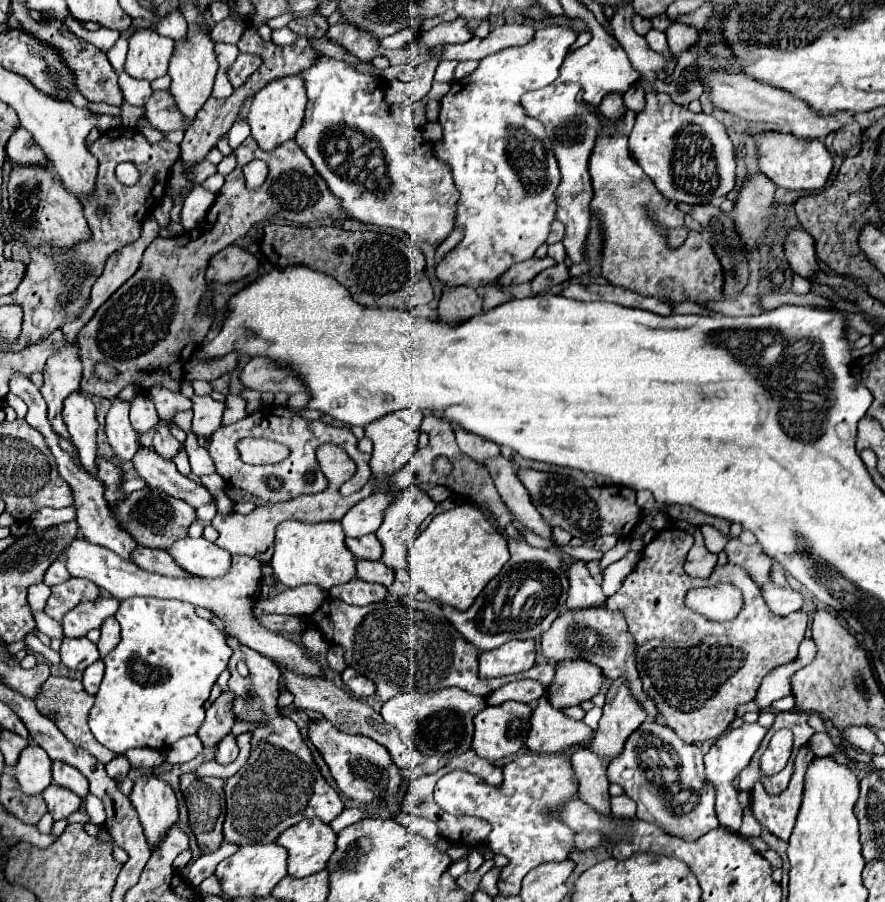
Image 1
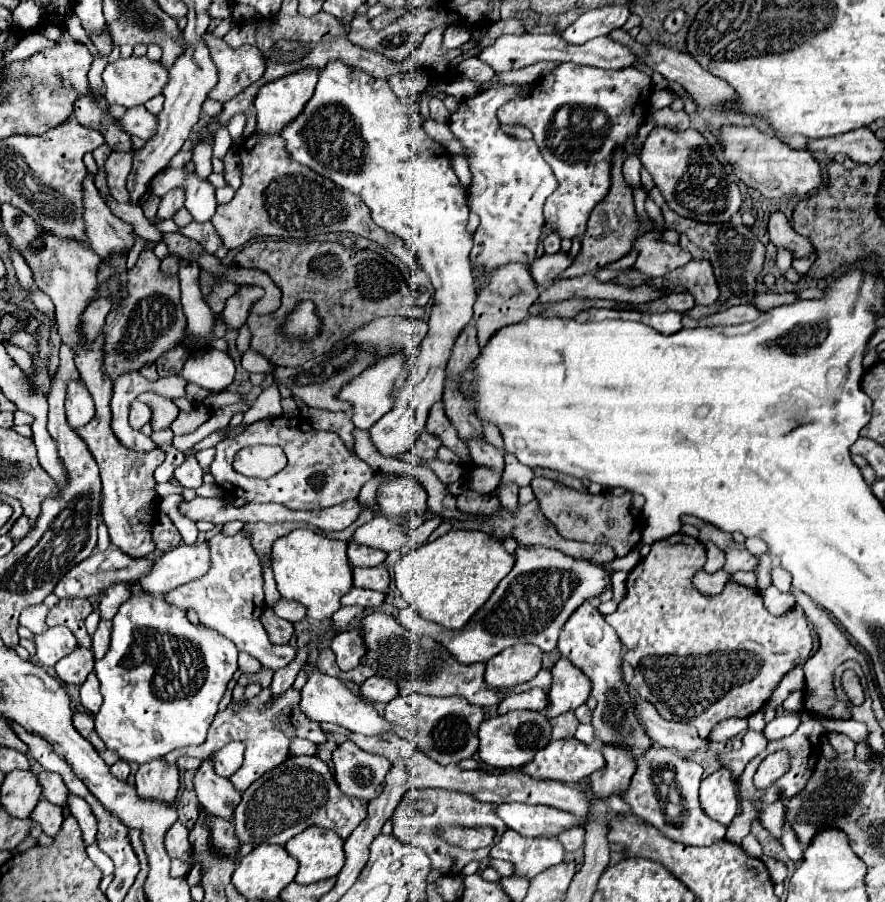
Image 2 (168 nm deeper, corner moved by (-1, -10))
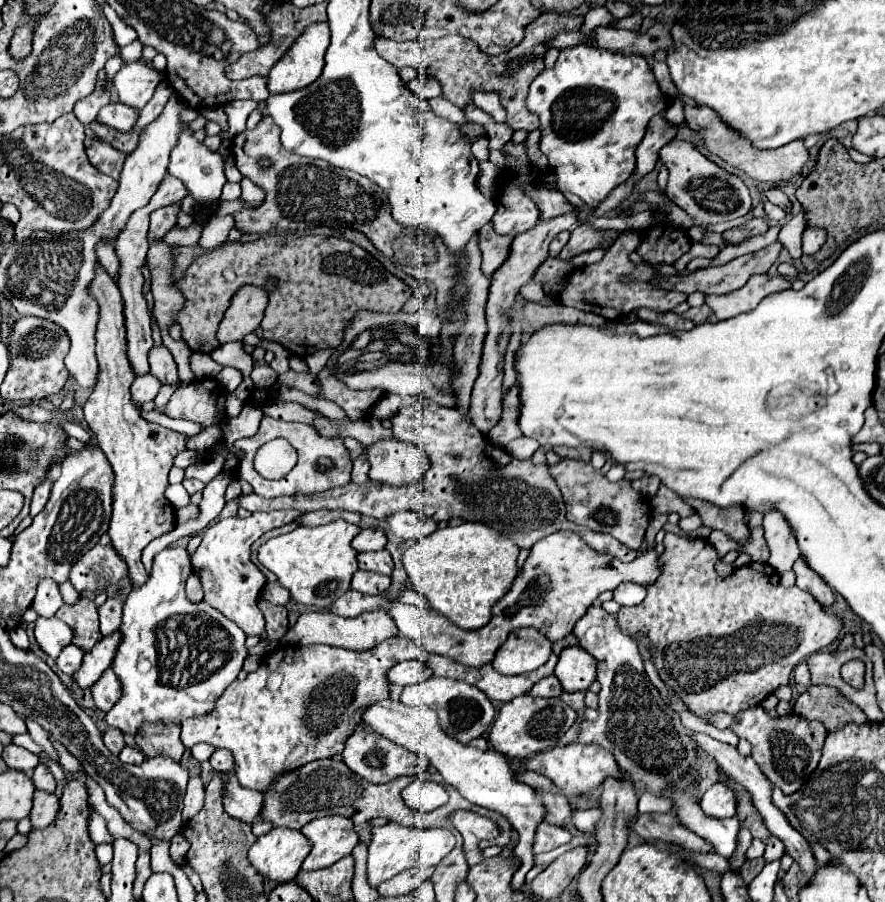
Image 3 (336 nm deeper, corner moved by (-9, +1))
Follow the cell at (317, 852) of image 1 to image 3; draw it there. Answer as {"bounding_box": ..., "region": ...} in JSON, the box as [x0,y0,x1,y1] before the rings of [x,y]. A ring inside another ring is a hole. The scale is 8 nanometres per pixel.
{"bounding_box":[302,815,358,871],"region":[[[332,815],[306,823],[302,835],[312,843],[312,851],[302,863],[304,871],[316,871],[334,865],[338,859],[352,853],[358,845],[358,833],[350,819]]]}

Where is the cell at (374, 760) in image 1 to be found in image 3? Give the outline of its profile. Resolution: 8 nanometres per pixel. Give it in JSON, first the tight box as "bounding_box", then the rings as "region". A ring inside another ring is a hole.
{"bounding_box":[342,729,428,783],"region":[[[356,729],[348,741],[346,741],[346,749],[342,751],[342,759],[344,763],[362,779],[370,781],[370,783],[388,783],[396,777],[402,775],[420,775],[428,769],[428,761],[416,753],[410,753],[408,749],[392,743],[390,739],[378,735],[378,733],[368,733],[364,729]]]}

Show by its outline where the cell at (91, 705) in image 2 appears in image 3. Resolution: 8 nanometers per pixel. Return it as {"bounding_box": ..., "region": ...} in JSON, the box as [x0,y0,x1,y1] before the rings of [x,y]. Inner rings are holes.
{"bounding_box":[90,669,120,711],"region":[[[106,669],[102,673],[102,677],[90,687],[90,693],[92,693],[92,699],[94,699],[94,705],[100,709],[100,711],[110,711],[114,701],[118,701],[118,693],[120,693],[120,685],[112,673],[112,669]]]}

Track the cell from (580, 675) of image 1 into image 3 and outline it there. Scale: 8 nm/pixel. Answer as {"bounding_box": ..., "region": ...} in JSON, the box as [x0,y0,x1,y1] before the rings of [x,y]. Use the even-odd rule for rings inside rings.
{"bounding_box":[554,647,596,693],"region":[[[566,647],[560,653],[554,675],[560,679],[566,693],[588,691],[596,681],[596,661],[582,647]]]}

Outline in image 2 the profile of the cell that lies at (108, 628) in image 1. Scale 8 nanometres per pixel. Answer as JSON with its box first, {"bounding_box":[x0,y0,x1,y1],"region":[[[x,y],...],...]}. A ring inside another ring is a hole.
{"bounding_box":[92,620,112,660],"region":[[[100,620],[98,628],[96,628],[94,636],[92,636],[92,652],[94,652],[96,660],[100,660],[108,650],[110,630],[112,630],[112,620]]]}

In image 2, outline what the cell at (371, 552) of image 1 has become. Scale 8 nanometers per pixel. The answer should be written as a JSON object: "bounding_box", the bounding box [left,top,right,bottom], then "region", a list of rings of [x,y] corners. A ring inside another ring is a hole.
{"bounding_box":[348,544,386,566],"region":[[[348,544],[348,560],[352,566],[380,566],[386,558],[384,550],[362,546],[362,544]]]}

